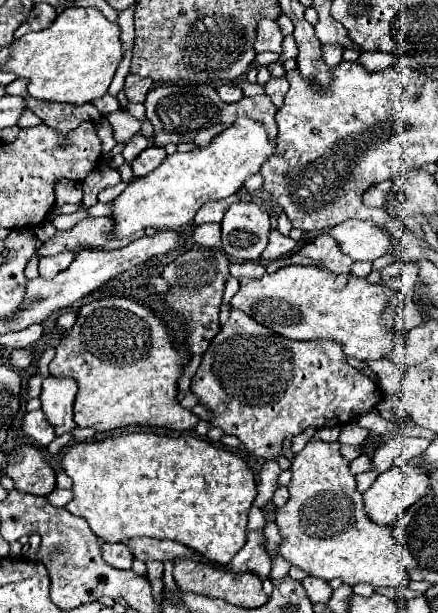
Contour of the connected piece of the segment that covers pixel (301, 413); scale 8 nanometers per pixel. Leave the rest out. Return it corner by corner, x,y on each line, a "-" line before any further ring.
232,309
230,311
230,319
228,323
220,329
220,333
212,339
210,347
206,349
204,357
202,357
202,363
198,367
198,373
196,377
192,379
192,391
200,397
200,403
210,407
214,411
214,419
210,421
214,427
222,427
224,433
228,435
236,435
246,447
248,451
252,451
254,455
258,457
264,457
264,459
276,459
280,455
280,451
274,451
274,449
280,449
282,441
290,435
298,435
300,431
308,429
308,427
336,427
336,421
340,427
348,425
348,423
354,423
360,415
366,415
370,411
376,409
376,405
382,401
382,391
376,387
376,383
372,379
368,379
362,371
354,369
350,363
348,363
348,357
346,353
342,351
342,345
336,343
336,341
292,341
292,339
286,339
274,331
270,331
268,327
262,327
258,325
254,319
250,319
244,311
238,311
238,309

